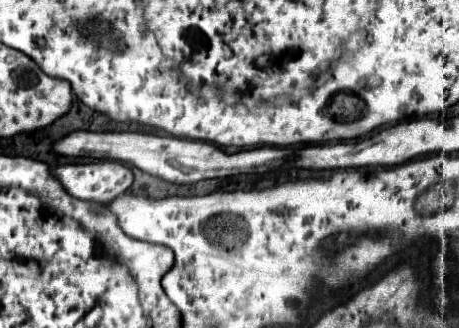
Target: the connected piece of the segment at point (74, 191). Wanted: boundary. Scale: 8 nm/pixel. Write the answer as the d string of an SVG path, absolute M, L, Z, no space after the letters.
M119 162L65 164L53 168L51 174L73 198L99 204L109 204L133 182L131 170Z

